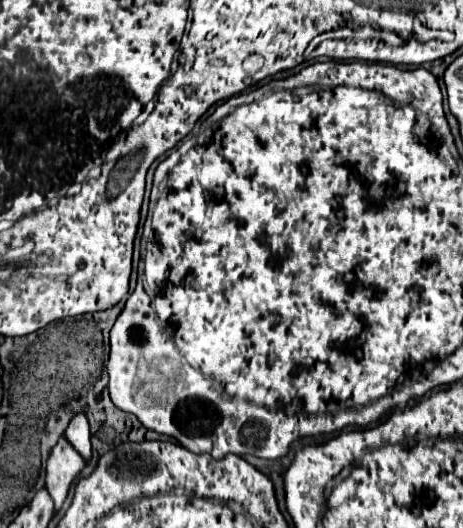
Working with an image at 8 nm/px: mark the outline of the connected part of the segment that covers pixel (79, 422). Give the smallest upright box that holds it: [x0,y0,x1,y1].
[65,414,91,462]

